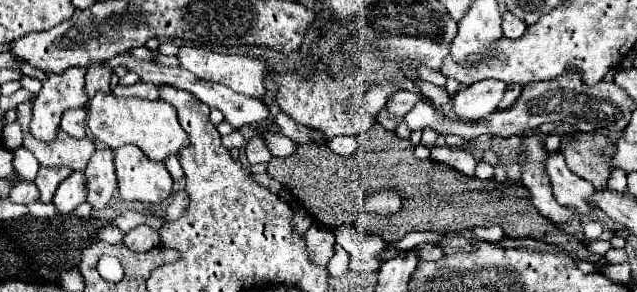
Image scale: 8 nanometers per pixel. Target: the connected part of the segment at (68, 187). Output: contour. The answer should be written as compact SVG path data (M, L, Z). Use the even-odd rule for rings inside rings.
M75 171L57 187L53 195L53 205L59 209L59 213L71 213L83 201L85 201L85 181L81 181L81 171Z

